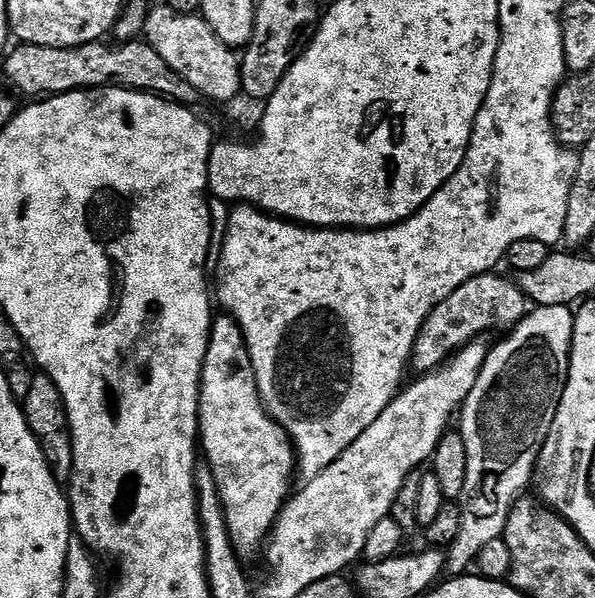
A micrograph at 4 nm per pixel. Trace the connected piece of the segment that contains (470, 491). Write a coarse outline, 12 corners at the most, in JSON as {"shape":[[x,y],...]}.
{"shape":[[574,311],[494,345],[459,411],[461,576],[502,537],[569,378]]}

